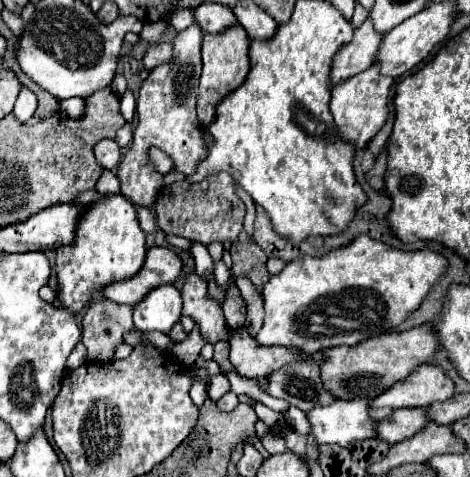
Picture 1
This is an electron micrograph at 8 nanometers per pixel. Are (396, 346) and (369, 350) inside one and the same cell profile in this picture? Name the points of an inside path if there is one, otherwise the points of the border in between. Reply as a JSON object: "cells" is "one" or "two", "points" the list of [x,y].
{"cells":"one","points":[[382,349]]}

